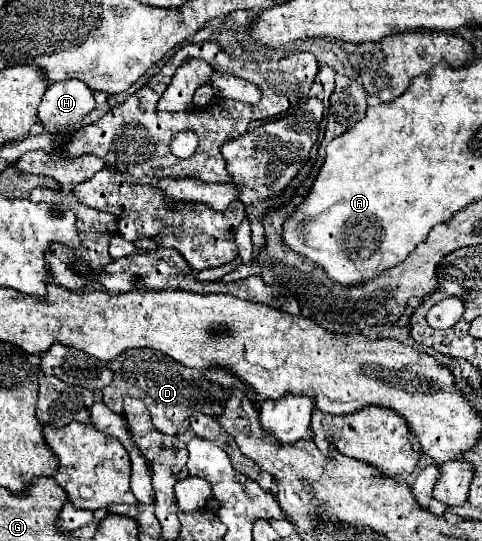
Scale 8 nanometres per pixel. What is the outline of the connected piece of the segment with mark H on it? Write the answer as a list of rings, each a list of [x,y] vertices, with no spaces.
[[[68,80],[48,86],[40,106],[38,122],[44,134],[56,136],[56,146],[68,142],[70,134],[76,132],[86,114],[94,110],[94,96],[84,82]]]

